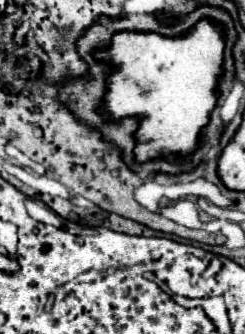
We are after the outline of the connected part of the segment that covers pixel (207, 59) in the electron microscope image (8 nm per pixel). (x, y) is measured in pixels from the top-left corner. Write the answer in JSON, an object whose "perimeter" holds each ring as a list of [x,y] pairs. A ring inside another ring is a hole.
{"perimeter":[[[208,20],[198,22],[196,28],[194,28],[188,36],[184,36],[184,38],[164,38],[164,36],[152,34],[152,32],[150,32],[150,34],[142,34],[142,32],[120,32],[120,34],[114,36],[112,48],[110,48],[108,52],[96,52],[96,58],[108,60],[108,62],[112,62],[112,64],[118,68],[118,70],[112,72],[110,78],[108,78],[108,94],[104,96],[104,108],[102,108],[102,110],[110,112],[112,118],[116,118],[116,120],[120,120],[120,118],[124,118],[124,116],[136,116],[136,118],[140,118],[140,128],[138,128],[138,134],[136,134],[136,148],[134,148],[134,154],[136,154],[136,160],[138,160],[138,162],[146,162],[146,160],[158,158],[158,156],[162,156],[162,158],[166,158],[166,160],[172,160],[176,154],[186,156],[186,154],[190,154],[190,152],[196,150],[198,138],[200,138],[200,130],[208,124],[208,116],[210,116],[212,108],[216,106],[216,84],[218,84],[218,76],[222,74],[222,54],[224,54],[222,30],[220,30],[220,26],[216,26],[216,24],[208,22]]]}

